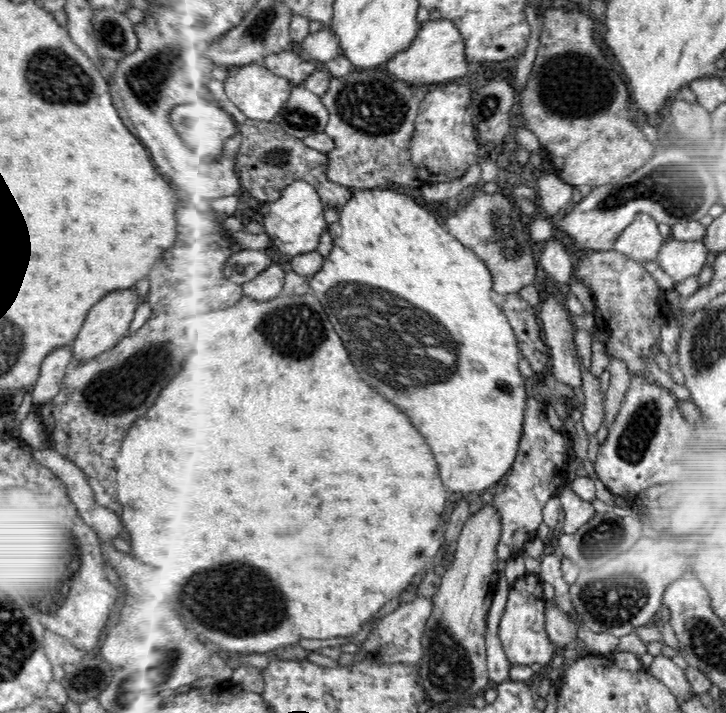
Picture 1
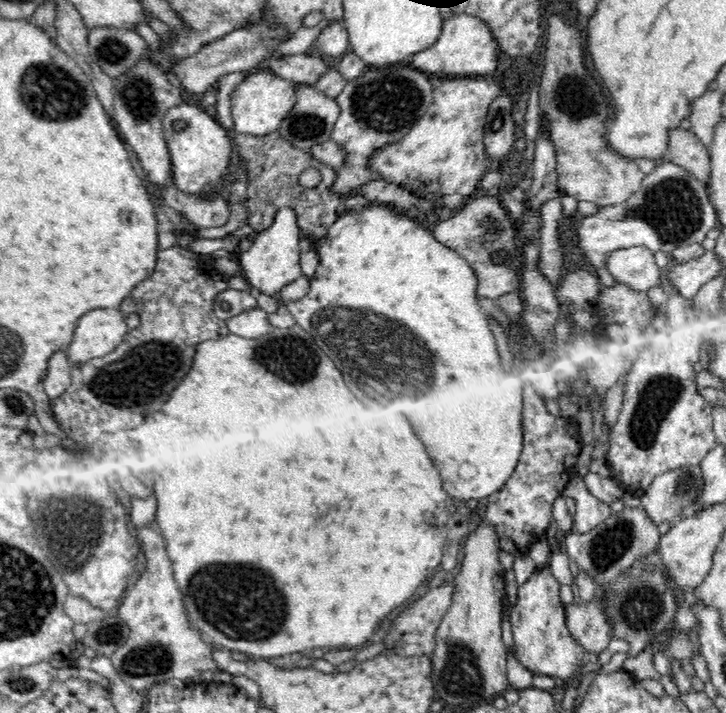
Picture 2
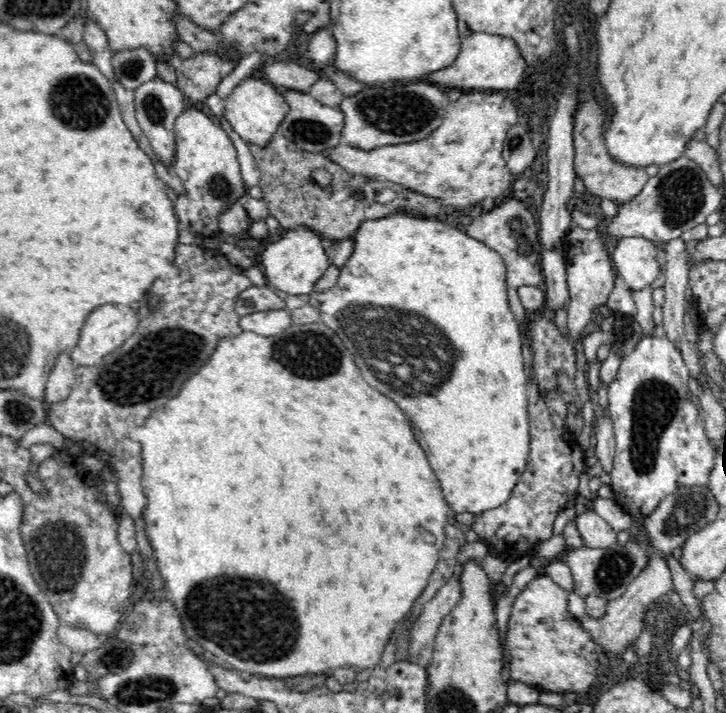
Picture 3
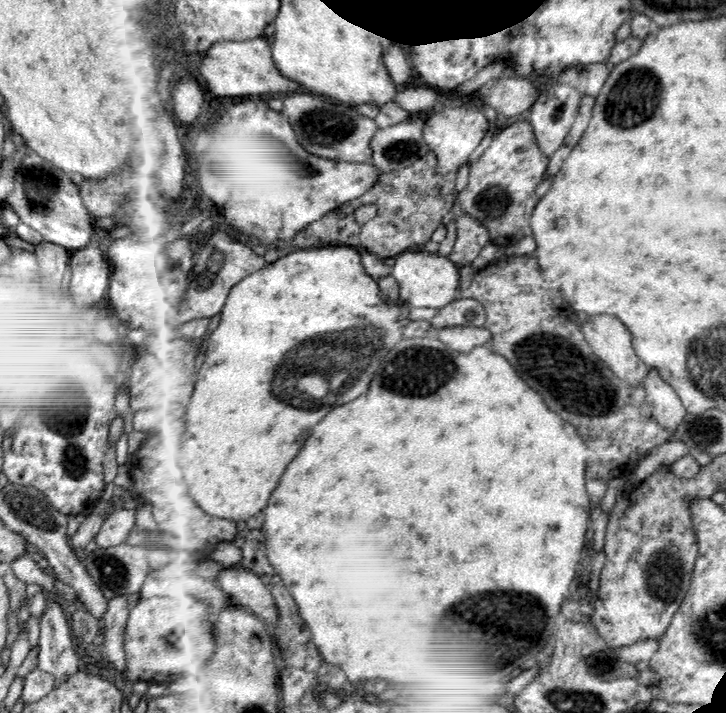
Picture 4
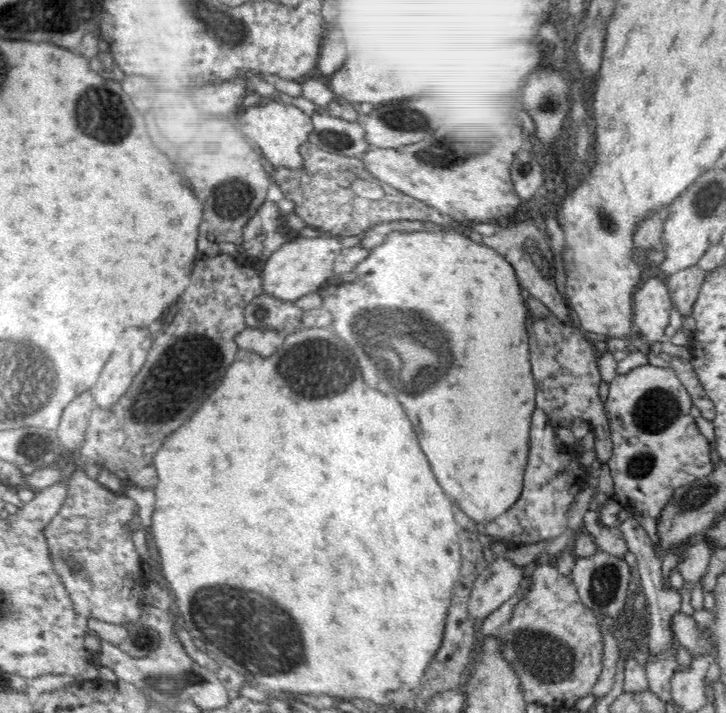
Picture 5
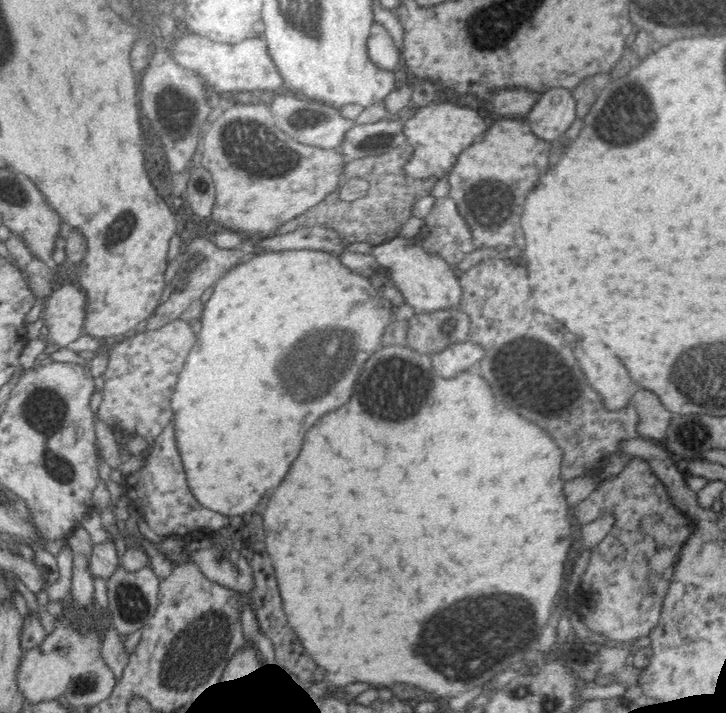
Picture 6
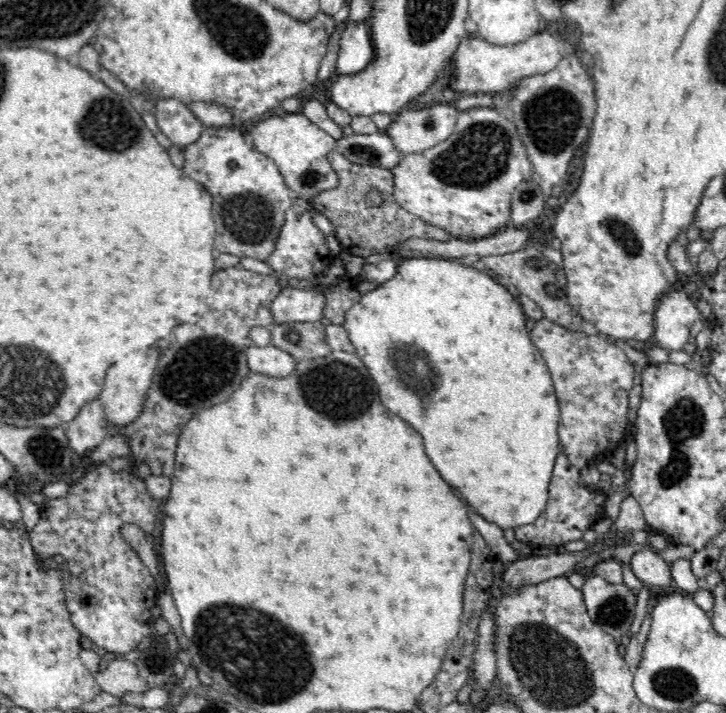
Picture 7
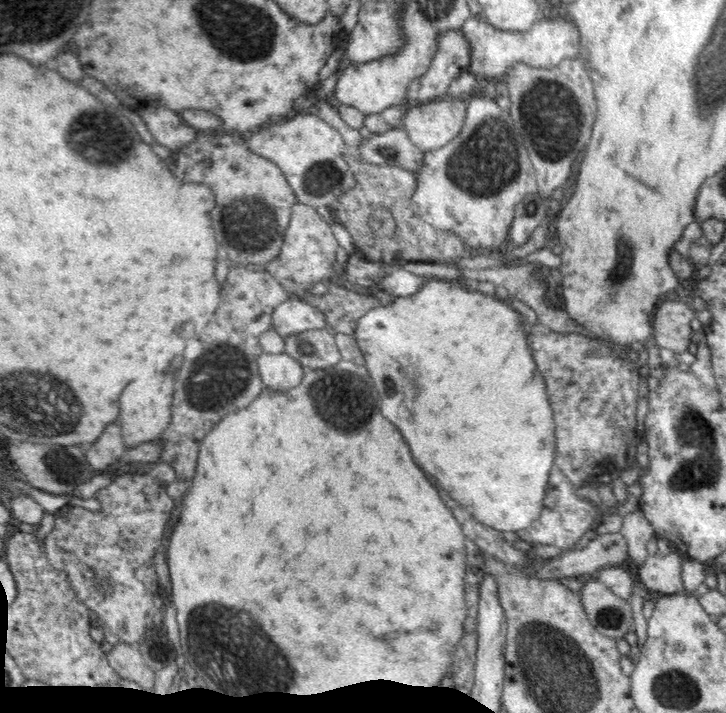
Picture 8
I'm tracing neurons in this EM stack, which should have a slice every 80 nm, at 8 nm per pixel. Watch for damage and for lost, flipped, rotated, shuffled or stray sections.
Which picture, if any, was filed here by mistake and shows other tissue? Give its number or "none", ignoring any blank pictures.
none

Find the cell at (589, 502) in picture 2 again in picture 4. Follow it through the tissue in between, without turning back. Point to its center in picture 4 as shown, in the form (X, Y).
(113, 531)

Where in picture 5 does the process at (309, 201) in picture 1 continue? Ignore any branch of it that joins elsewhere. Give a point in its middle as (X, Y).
(301, 268)

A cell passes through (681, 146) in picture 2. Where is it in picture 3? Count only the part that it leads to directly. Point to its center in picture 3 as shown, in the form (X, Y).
(700, 151)

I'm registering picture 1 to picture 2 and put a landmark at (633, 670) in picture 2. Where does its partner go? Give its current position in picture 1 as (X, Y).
(617, 656)

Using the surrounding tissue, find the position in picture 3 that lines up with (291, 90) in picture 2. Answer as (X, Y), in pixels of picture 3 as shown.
(273, 88)

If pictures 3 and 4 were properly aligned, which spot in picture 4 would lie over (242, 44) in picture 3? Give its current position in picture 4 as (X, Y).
(471, 59)

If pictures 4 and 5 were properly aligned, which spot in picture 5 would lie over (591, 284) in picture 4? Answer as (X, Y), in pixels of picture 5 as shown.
(141, 283)

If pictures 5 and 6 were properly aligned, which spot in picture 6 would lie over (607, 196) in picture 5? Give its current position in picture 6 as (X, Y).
(128, 198)

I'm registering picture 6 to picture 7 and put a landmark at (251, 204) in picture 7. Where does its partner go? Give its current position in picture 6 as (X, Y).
(480, 198)

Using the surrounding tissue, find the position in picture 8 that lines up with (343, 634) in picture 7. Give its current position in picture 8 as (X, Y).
(321, 635)

